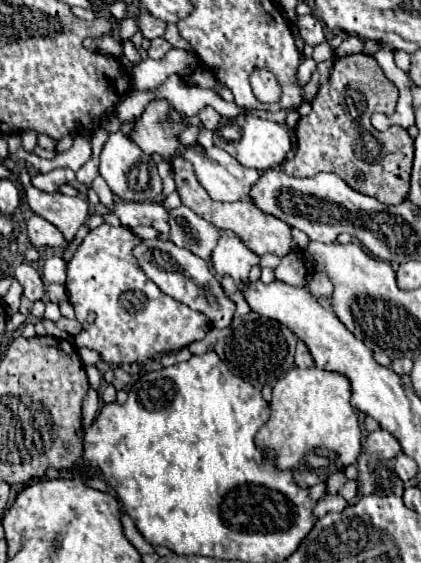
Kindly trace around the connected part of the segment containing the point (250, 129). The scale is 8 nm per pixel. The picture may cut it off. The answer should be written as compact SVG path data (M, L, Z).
M238 116L238 118L234 118L234 124L238 124L242 128L242 138L232 142L232 140L224 140L220 136L220 132L216 132L214 142L216 142L218 148L232 154L242 166L254 168L254 170L260 170L260 172L270 170L270 168L284 162L284 158L286 158L286 154L290 152L292 146L290 146L290 138L288 138L286 130L282 128L282 124L262 120L262 118L254 118L254 116Z

